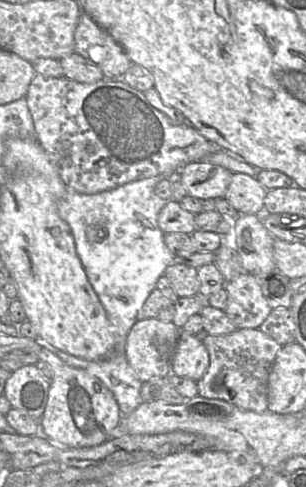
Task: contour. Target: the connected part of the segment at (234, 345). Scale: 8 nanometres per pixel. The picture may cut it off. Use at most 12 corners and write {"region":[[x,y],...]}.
{"region":[[259,328],[208,335],[198,396],[267,411],[282,346]]}

